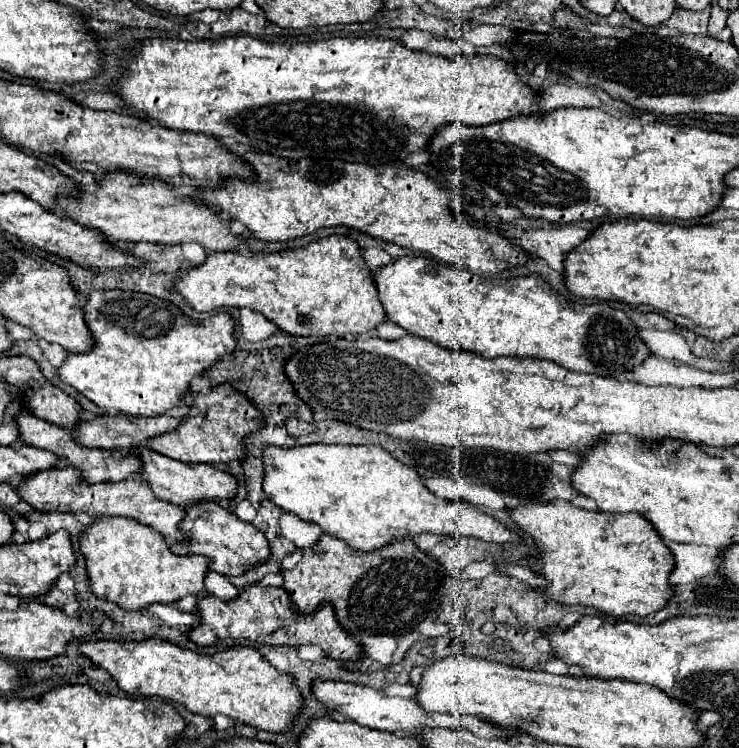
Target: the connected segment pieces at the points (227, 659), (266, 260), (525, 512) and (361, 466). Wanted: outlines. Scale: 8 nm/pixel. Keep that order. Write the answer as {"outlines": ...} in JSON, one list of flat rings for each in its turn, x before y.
{"outlines":[[[147,638,143,642,85,642,81,644,81,652,95,666,105,668,127,694,167,698,201,716,213,718,215,714,225,714,265,732,289,732,303,710,303,696,295,680,287,672,275,670,251,646,237,646,211,656,169,644,161,638]],[[329,236,321,238,299,250,285,250,275,254,247,256,243,252,213,252,207,256,205,264,191,268,185,276,175,282,181,296,197,312,211,312,215,308,249,308,261,312,267,320,275,322,279,330,291,336,317,336,327,338,335,334,337,338,347,338,349,334,363,334,375,330,385,322,385,308,377,296,373,272,361,256,359,244,349,236]],[[551,500,549,504,519,506,519,508,515,508,515,510,511,512,511,516,513,516,515,524,517,524,523,532,527,532,527,534,531,534,531,536,535,538,535,542,537,542,537,546,539,546,539,552,541,552,541,554,539,554,539,560,535,560,535,562,541,562,541,570,537,572,537,576,541,576,541,578,547,580,545,594,547,594,549,598,553,598,553,600,557,600,557,602,561,602,561,604,567,604,567,606,571,606,571,604,595,606,595,608,599,608,599,610,603,610,605,614,611,614,611,616,633,614,633,616,641,616,641,618,643,618,643,616,649,616,649,614,653,614,653,612,659,612,661,608,667,606,669,598,673,598,673,586,669,584,669,576,671,576,671,572,673,572,673,568,675,568,673,552,665,546,663,538,657,536,657,530,655,530,643,516,637,516,637,514,631,514,631,512,629,512,629,514,601,512,601,510,589,512,589,510,581,510,581,508,573,506,571,502,563,502,563,500]],[[309,444,297,448,263,448,265,462,265,492,269,498,285,512,295,514,307,522,315,522,323,528,323,532,347,542,355,550,371,552,391,544,393,540,401,540,405,536,417,534,445,534,445,536,471,536,483,542,519,542,519,536,505,528,493,516,481,512,479,508,467,504,465,500,443,500,431,494,415,468,409,468,395,460,381,446,329,446,329,444]]]}

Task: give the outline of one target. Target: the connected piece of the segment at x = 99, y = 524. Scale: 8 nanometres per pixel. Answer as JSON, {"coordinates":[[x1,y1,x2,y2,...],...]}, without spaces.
{"coordinates":[[101,516,81,536,81,552,87,558,87,574,91,578,91,590,97,598,119,604,125,610,145,610,151,604,177,602,187,594,199,594,205,590,205,576,209,572,209,560,203,556,177,556,169,550,165,538,149,526,143,526,129,518]]}

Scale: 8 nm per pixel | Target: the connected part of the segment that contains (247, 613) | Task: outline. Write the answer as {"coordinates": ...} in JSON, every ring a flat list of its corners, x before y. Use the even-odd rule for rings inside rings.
{"coordinates":[[249,586,233,602,221,602,215,596,205,596,199,600,197,608,201,614,201,622,189,632,189,638,197,646,215,646,219,640,243,638,243,640,265,644,265,646,317,644,335,660,357,662,363,658,361,644,349,632,345,632,339,624,335,626,335,616,331,608,321,608,315,614,303,616,293,602,289,604,289,594,285,592,285,588]]}

